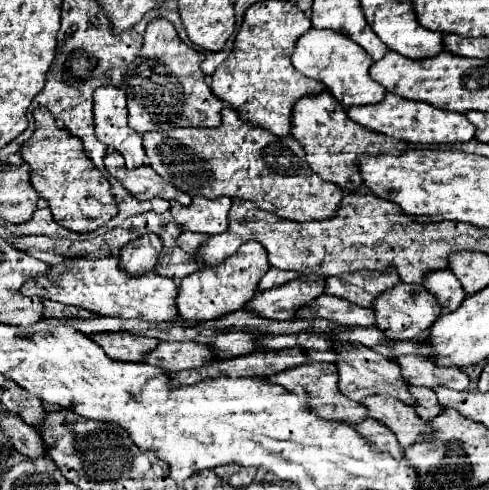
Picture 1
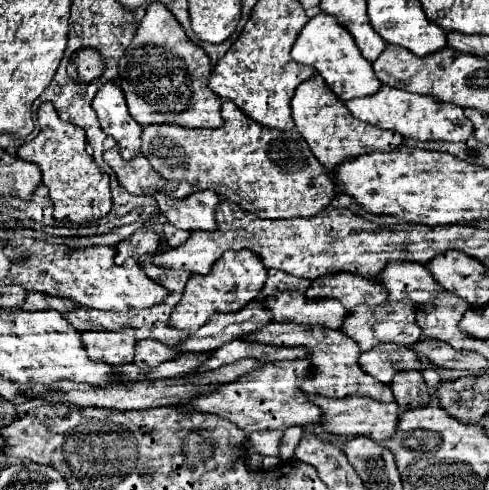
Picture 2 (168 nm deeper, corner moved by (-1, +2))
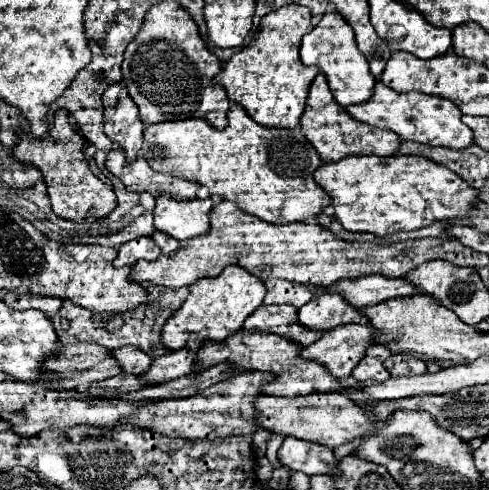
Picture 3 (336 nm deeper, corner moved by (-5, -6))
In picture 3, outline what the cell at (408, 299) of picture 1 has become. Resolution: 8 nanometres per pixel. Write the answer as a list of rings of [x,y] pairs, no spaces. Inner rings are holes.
[[[349,324],[325,332],[321,340],[303,348],[301,358],[319,362],[335,378],[347,378],[369,346],[373,346],[373,328]]]

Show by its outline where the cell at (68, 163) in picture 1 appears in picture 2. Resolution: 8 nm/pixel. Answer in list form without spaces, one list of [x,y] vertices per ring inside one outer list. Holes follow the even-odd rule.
[[[51,102],[41,104],[37,120],[41,132],[33,140],[19,146],[17,156],[27,162],[35,162],[41,168],[43,184],[49,188],[49,198],[55,206],[55,220],[85,224],[105,218],[113,206],[109,192],[109,176],[97,166],[97,162],[91,156],[87,156],[85,130],[71,122],[61,122]]]

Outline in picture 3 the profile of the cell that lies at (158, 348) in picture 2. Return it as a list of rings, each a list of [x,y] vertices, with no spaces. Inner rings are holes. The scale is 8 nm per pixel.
[[[117,348],[111,352],[117,358],[117,364],[123,372],[127,374],[143,374],[149,370],[151,364],[151,356],[137,350],[137,348]]]

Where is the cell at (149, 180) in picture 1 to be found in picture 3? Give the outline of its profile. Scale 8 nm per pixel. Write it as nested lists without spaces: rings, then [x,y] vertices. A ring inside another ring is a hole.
[[[121,148],[111,150],[107,154],[107,170],[115,174],[131,192],[149,192],[153,196],[171,194],[177,200],[191,200],[195,198],[195,192],[199,188],[197,184],[191,186],[191,182],[187,180],[153,172],[153,168],[149,168],[145,158],[127,162],[125,152]]]

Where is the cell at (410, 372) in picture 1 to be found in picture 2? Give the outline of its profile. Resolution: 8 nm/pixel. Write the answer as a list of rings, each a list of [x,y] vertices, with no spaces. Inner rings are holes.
[[[377,344],[373,350],[361,354],[359,364],[365,372],[369,372],[385,384],[389,384],[397,372],[423,370],[423,364],[417,358],[417,354],[401,344]]]

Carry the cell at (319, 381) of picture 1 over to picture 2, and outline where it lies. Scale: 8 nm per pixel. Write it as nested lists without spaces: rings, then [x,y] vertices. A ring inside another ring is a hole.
[[[309,360],[267,362],[265,366],[237,378],[231,384],[225,384],[223,388],[211,394],[189,400],[187,406],[199,412],[217,414],[225,420],[231,420],[247,434],[255,430],[285,430],[295,424],[301,426],[303,430],[323,432],[321,408],[317,408],[317,404],[313,404],[309,396],[299,388],[299,384],[303,384],[307,378],[309,378]]]

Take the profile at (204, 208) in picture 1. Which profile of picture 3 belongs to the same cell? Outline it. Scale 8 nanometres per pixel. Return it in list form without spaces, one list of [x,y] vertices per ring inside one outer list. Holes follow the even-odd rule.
[[[157,196],[157,206],[153,210],[153,224],[159,232],[185,240],[209,232],[209,212],[213,200],[175,200],[171,196]]]

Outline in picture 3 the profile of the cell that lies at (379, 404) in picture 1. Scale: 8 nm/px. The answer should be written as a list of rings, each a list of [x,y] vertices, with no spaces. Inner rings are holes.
[[[309,394],[309,396],[297,396],[297,398],[277,398],[277,396],[259,396],[257,398],[257,420],[261,420],[261,428],[265,428],[267,432],[273,434],[281,434],[281,436],[293,436],[299,440],[309,440],[309,442],[317,442],[323,444],[327,448],[337,448],[345,442],[353,442],[357,438],[367,436],[369,432],[375,430],[375,424],[369,420],[369,414],[359,408],[357,404],[353,404],[345,394]]]

